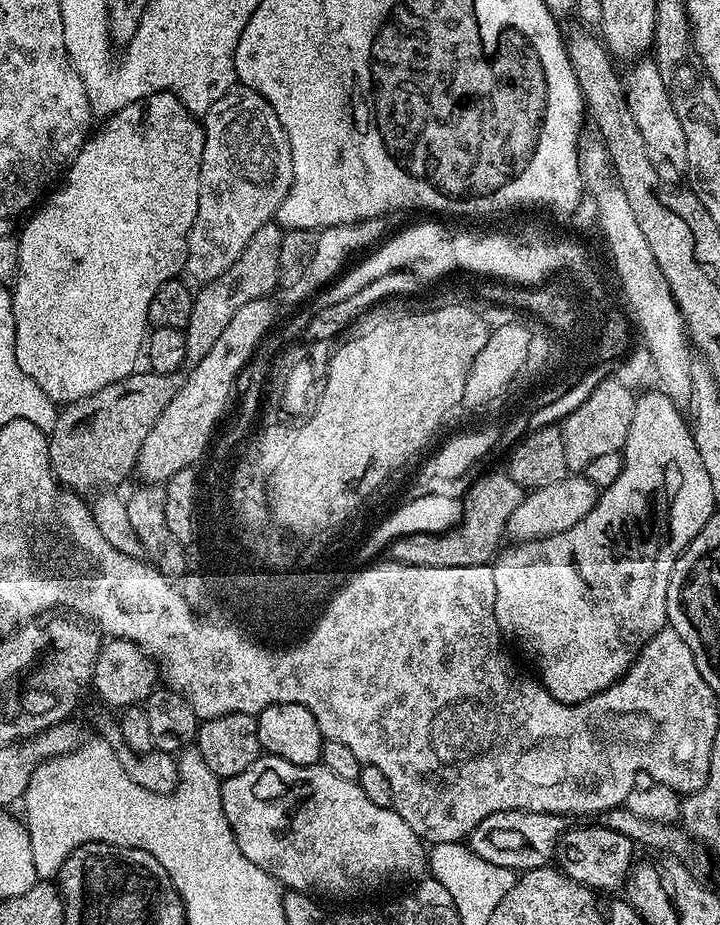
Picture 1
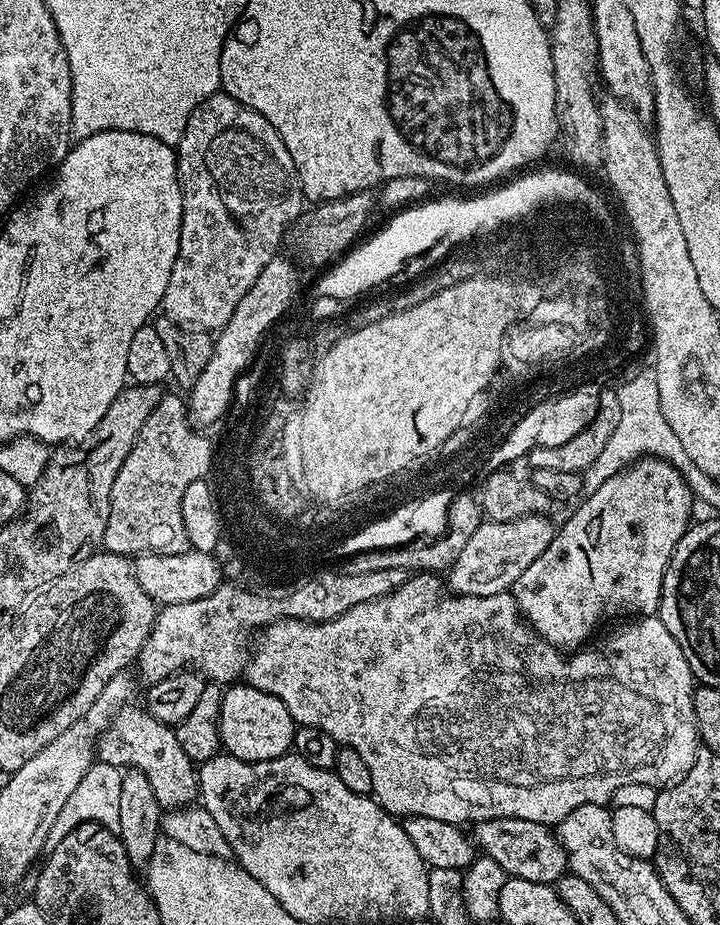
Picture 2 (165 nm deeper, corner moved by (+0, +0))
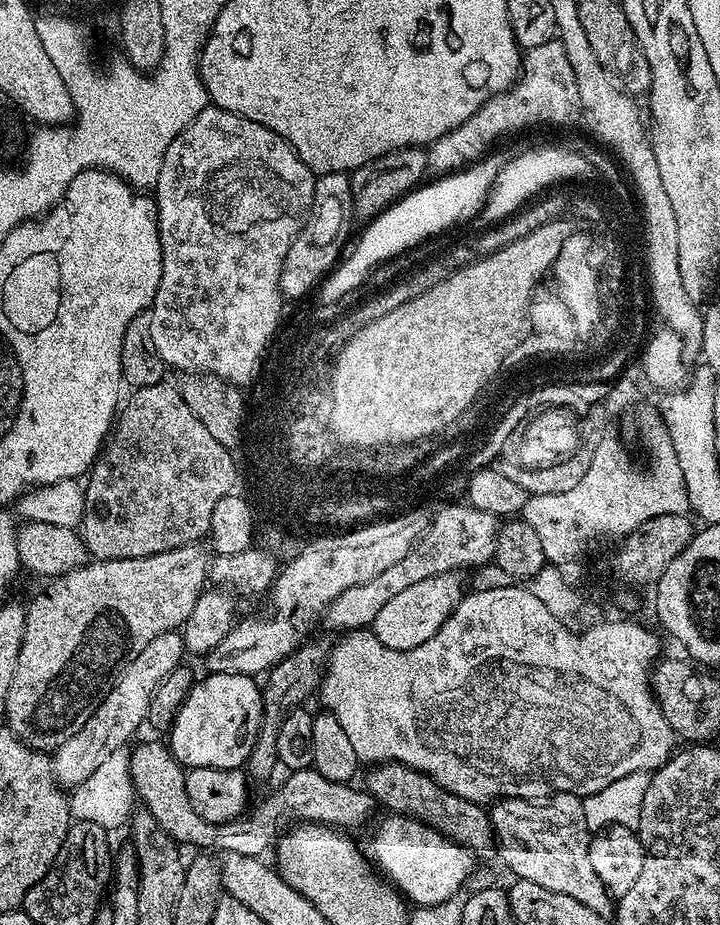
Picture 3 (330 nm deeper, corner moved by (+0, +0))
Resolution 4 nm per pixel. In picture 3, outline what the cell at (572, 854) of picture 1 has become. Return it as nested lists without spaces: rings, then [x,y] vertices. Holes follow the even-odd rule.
[[[377,764],[369,767],[366,791],[375,797],[377,805],[391,810],[397,816],[411,816],[413,820],[422,820],[434,830],[438,830],[455,844],[461,844],[474,854],[493,851],[494,833],[489,809],[475,804],[466,798],[458,798],[450,790],[443,788],[434,778],[425,772],[414,770],[405,764]]]

